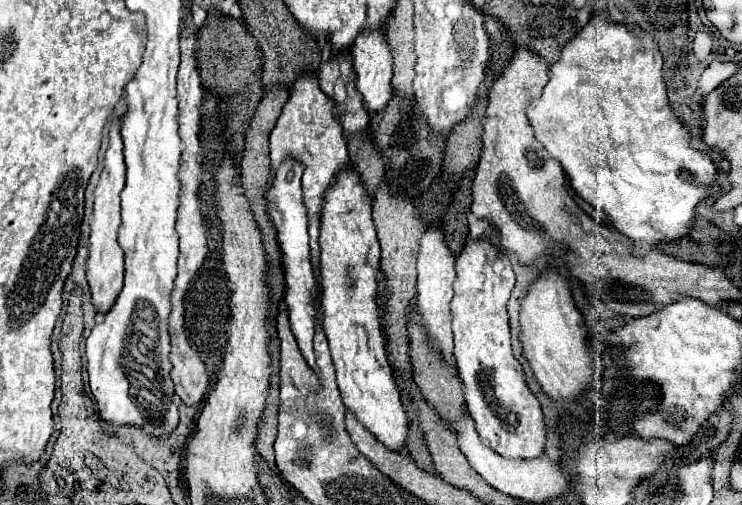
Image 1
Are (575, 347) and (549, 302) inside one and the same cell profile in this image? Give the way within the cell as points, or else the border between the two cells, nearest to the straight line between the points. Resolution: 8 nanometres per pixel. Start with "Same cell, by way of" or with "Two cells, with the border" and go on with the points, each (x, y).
Same cell, by way of (554, 323)

